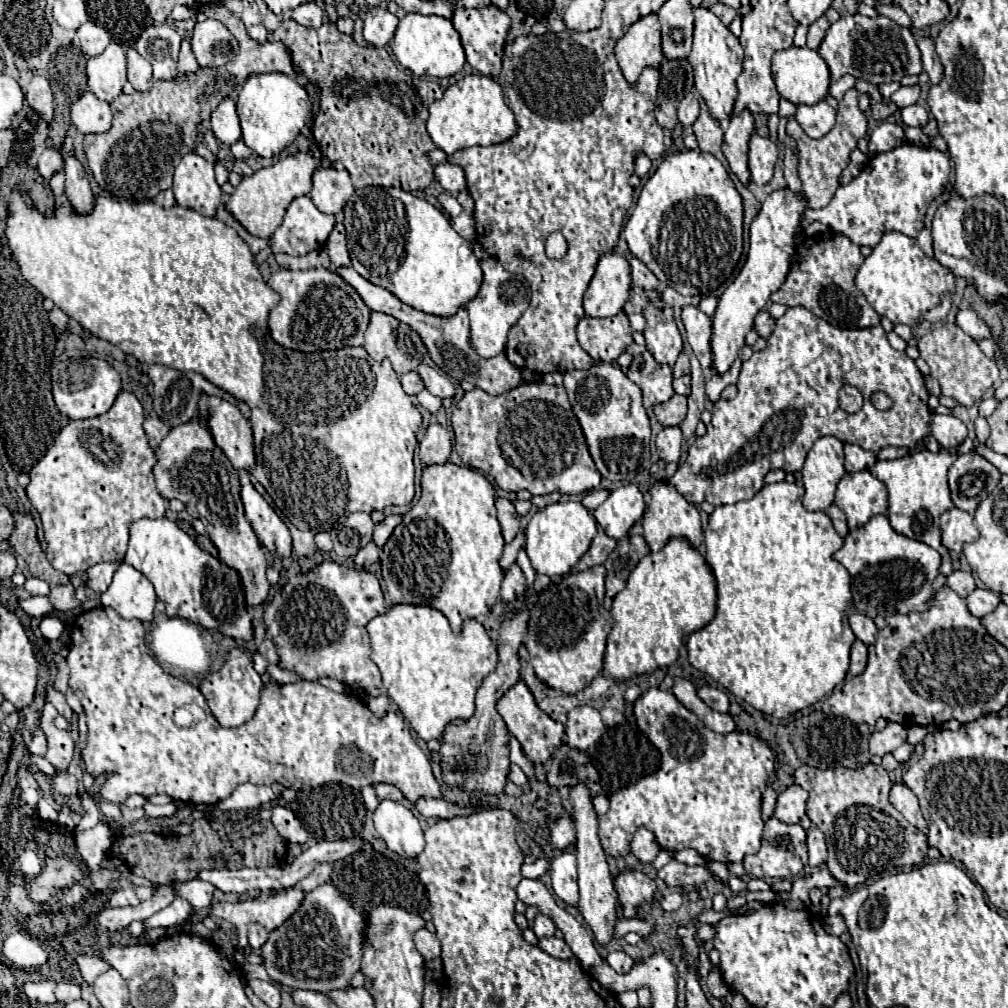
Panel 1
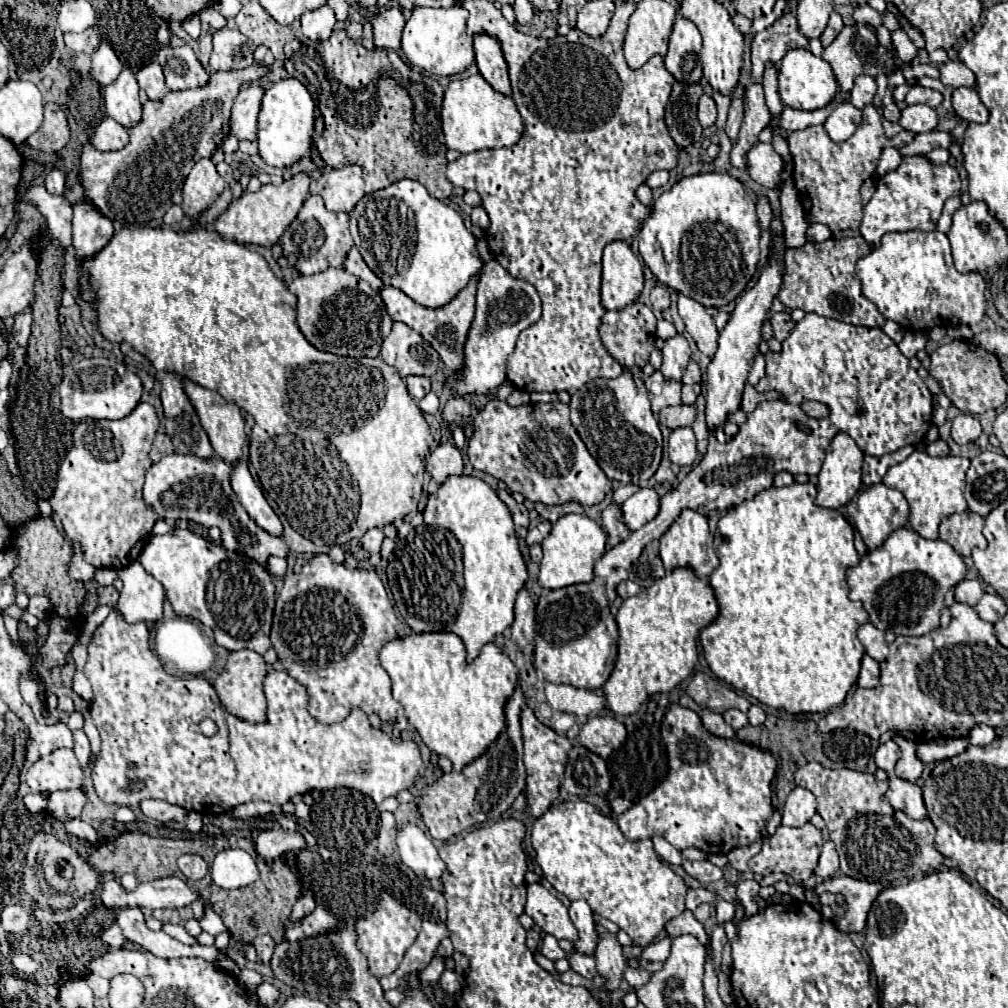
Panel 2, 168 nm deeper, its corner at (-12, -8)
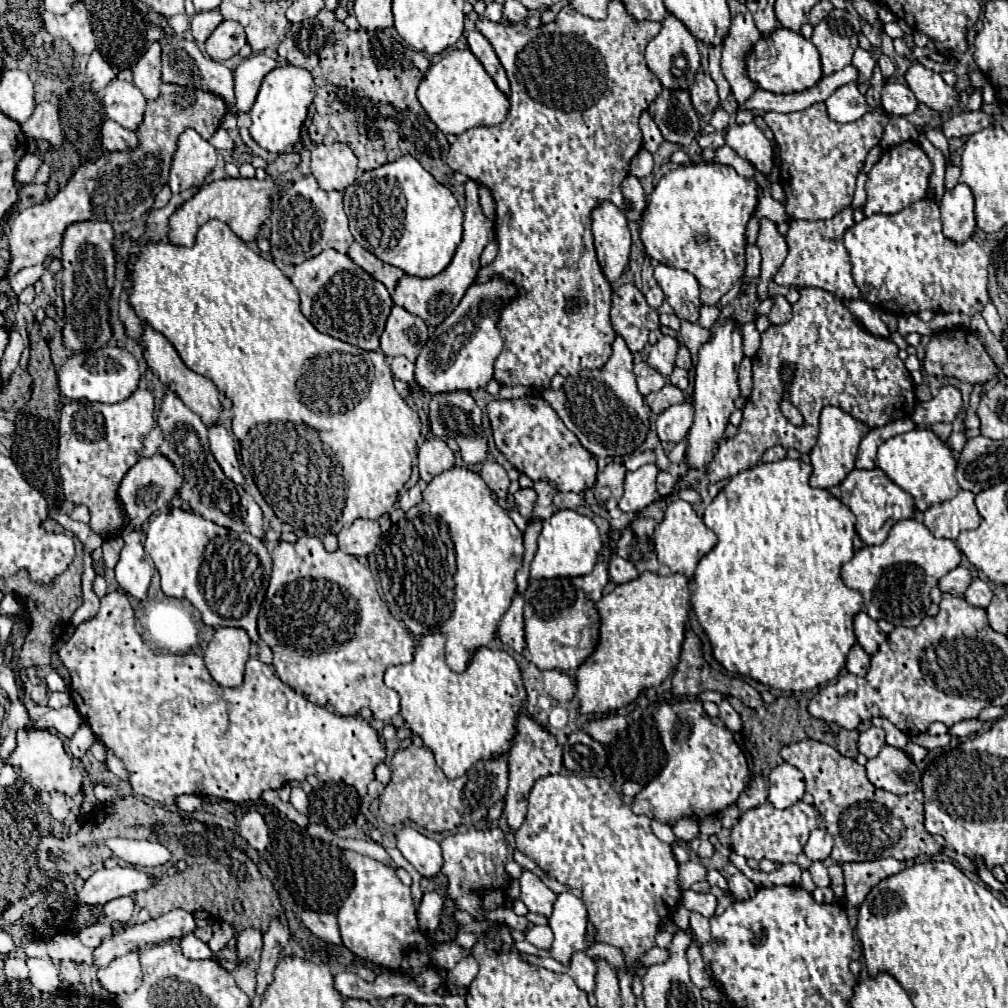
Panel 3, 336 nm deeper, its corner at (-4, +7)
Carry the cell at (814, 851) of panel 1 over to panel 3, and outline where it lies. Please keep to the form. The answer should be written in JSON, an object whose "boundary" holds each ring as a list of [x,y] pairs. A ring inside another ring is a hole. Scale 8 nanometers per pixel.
{"boundary":[[[820,826],[820,828],[816,828],[816,830],[810,834],[810,838],[808,838],[806,846],[804,846],[804,854],[806,854],[812,862],[816,862],[816,860],[824,862],[824,860],[830,856],[830,852],[832,852],[832,836]]]}

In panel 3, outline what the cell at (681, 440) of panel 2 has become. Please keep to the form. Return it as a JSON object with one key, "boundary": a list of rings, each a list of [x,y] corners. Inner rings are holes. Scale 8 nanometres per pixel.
{"boundary":[[[690,402],[676,404],[666,408],[658,420],[656,420],[656,432],[662,442],[674,442],[678,444],[690,430],[694,418],[694,410]]]}

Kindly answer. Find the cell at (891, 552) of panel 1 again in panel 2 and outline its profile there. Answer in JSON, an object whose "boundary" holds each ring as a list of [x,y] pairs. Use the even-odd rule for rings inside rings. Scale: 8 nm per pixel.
{"boundary":[[[896,529],[882,547],[868,551],[860,563],[846,571],[852,601],[862,601],[870,623],[882,631],[892,629],[896,635],[920,637],[938,627],[944,595],[966,575],[966,565],[948,543],[924,539],[914,529]]]}

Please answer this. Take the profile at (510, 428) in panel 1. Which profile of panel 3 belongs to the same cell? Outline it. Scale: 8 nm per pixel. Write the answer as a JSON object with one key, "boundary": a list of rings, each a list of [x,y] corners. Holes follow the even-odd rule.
{"boundary":[[[528,394],[516,400],[490,400],[488,420],[496,448],[506,460],[532,482],[546,480],[560,492],[584,492],[596,482],[596,458],[564,426],[560,416],[540,394]]]}

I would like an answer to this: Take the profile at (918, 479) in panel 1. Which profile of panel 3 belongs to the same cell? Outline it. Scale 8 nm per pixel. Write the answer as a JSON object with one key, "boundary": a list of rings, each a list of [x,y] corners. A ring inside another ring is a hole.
{"boundary":[[[910,430],[906,434],[886,440],[878,448],[876,466],[882,468],[894,484],[912,494],[914,508],[918,512],[926,512],[932,504],[940,504],[944,500],[954,498],[960,490],[954,478],[956,460],[952,456],[952,450],[930,430]]]}

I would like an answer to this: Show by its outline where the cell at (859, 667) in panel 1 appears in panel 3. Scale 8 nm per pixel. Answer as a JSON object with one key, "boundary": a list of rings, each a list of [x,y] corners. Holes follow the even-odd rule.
{"boundary":[[[854,644],[850,654],[848,654],[848,660],[846,660],[846,670],[850,674],[856,674],[856,676],[864,676],[870,668],[870,656],[864,652],[864,648],[860,644]]]}

